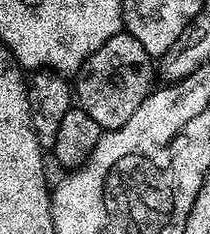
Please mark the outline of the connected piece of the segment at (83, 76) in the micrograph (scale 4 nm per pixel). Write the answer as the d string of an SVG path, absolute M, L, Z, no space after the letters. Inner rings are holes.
M119 32L99 51L88 57L75 74L75 101L80 109L87 111L95 123L99 123L102 131L118 129L135 115L139 103L147 99L154 88L155 61L147 51L143 51L143 43L132 37L130 33Z

